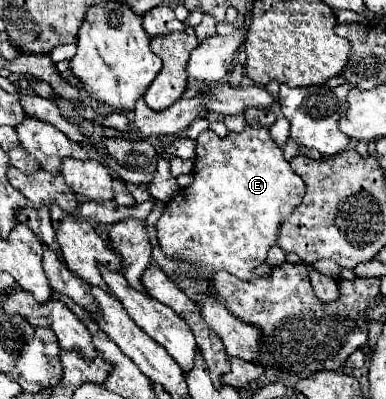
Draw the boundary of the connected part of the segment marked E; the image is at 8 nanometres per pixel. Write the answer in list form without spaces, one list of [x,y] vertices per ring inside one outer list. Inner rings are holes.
[[[249,126],[247,130],[243,130],[241,134],[235,132],[227,132],[225,138],[219,138],[213,130],[205,130],[199,134],[197,138],[197,156],[195,156],[195,168],[193,168],[193,184],[189,188],[179,190],[167,204],[165,204],[165,212],[159,218],[159,222],[155,224],[157,228],[157,238],[159,238],[159,246],[165,252],[165,256],[169,256],[173,262],[177,262],[179,266],[189,266],[191,276],[195,282],[207,282],[207,272],[219,272],[219,270],[227,270],[229,274],[237,276],[239,280],[253,280],[255,278],[255,268],[259,264],[263,264],[267,260],[269,250],[277,244],[277,232],[281,228],[281,224],[291,216],[291,212],[295,212],[297,204],[303,200],[303,192],[305,192],[305,182],[299,180],[299,176],[293,172],[291,164],[285,160],[281,146],[277,146],[269,134],[267,128],[253,128]]]

